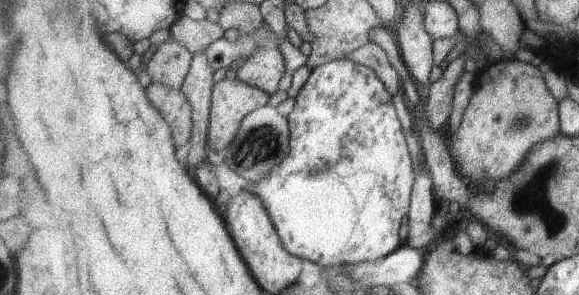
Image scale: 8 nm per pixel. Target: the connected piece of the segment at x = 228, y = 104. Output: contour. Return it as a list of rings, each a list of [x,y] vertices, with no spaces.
[[[227,76],[219,81],[215,86],[212,96],[212,109],[210,114],[210,137],[209,148],[214,154],[223,155],[225,150],[237,137],[241,123],[249,113],[270,104],[272,95],[258,89],[254,86],[249,86],[247,83],[236,78],[228,78]]]

